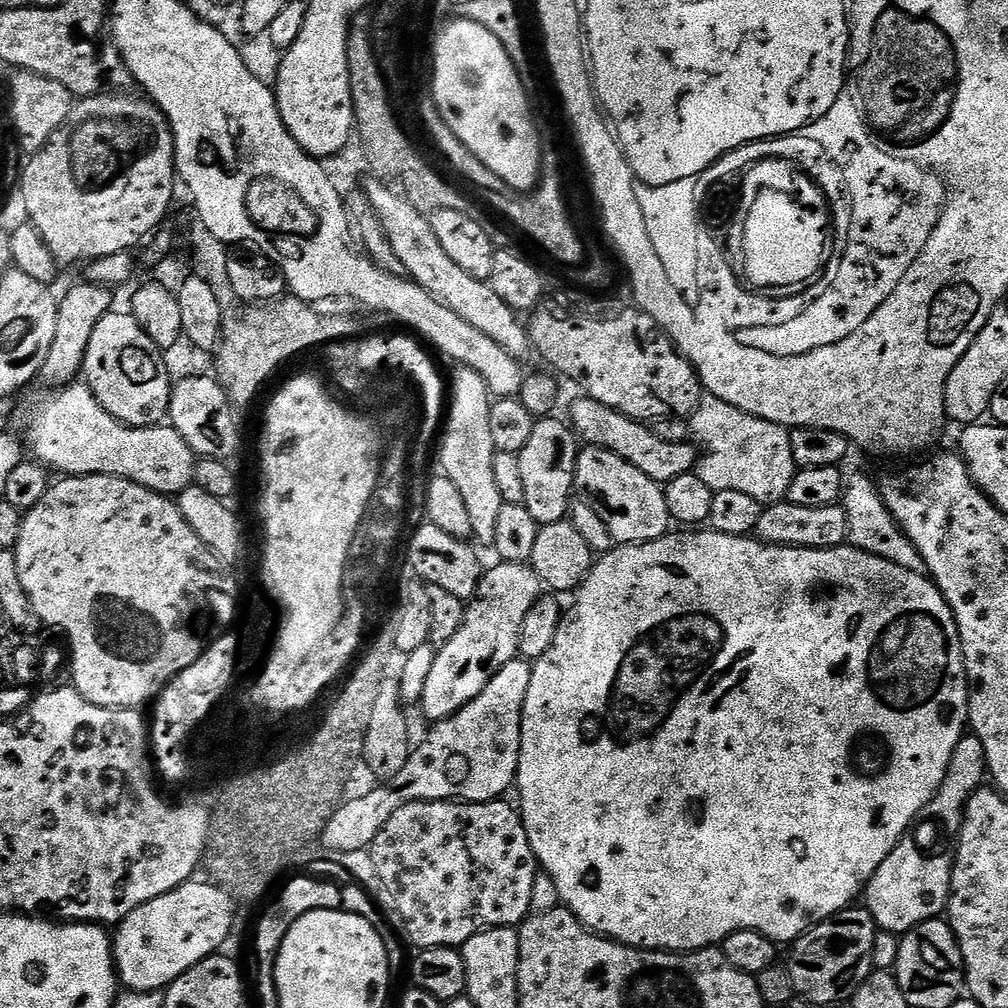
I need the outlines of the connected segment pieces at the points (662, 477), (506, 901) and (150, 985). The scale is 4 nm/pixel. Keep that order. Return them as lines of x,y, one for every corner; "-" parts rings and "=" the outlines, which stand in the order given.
583,399
573,402
570,424
577,437
585,445
604,448
608,452
618,454
623,460
630,462
638,470
642,470
642,474
646,474
651,480
657,482
673,480
678,478
678,474
686,474
695,469
698,452
691,443
666,442
658,438
647,423
631,420
630,417
623,416
621,412
616,412
613,408
607,408
597,400
=
497,798
481,804
473,804
454,800
415,800
394,810
394,814
390,814
390,822
386,822
378,838
374,838
370,849
374,858
374,867
378,869
378,874
382,877
382,886
386,886
388,904
400,915
400,920
404,923
404,932
408,935
409,942
413,944
413,949
454,948
460,950
463,949
467,940
474,938
474,934
485,932
487,928
516,928
528,919
532,912
534,878
538,875
538,861
532,853
523,816
513,805
511,808
506,801
507,799
=
215,882
179,884
174,890
138,906
126,918
115,925
112,936
112,962
116,966
119,983
125,989
136,992
167,989
179,976
186,974
198,962
208,956
217,955
232,932
232,919
236,912
232,909
233,897

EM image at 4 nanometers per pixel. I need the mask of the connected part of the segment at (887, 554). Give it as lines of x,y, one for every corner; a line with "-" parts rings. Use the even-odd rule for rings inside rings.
861,471
845,479
842,507
847,516
847,541
849,545
861,549
863,552
886,558
888,561
902,565
906,569
921,571
924,560
921,558
920,552
890,514
880,496
877,483
874,480
871,481
866,475
865,471

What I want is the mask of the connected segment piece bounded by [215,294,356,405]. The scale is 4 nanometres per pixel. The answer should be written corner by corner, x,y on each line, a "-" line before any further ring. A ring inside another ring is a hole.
288,294
279,300
270,300
263,304
241,306
236,311
229,311
224,318
224,330
218,345
216,356
216,368
220,373
219,382
224,391
228,393
228,399
237,405
248,404
256,396
256,391
268,380
268,375
279,366
283,360
304,352
307,348
319,349
321,346
330,344
332,341
343,341
352,331
356,324
347,320
344,316
323,316
315,312
313,305
306,300
297,300
295,296

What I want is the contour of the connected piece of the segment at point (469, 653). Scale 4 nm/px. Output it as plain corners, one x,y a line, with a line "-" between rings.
496,562
492,569
485,571
480,577
480,584
476,587
476,595
464,609
464,621
458,626
458,634
450,638
445,644
439,645
434,666
430,666
430,674
426,677
426,690
418,707
424,711
428,722
445,720
453,716
462,706
466,706
506,666
506,662
517,659
520,651
520,631
522,622
526,622
526,614
535,606
542,595
540,576
528,564
506,564

